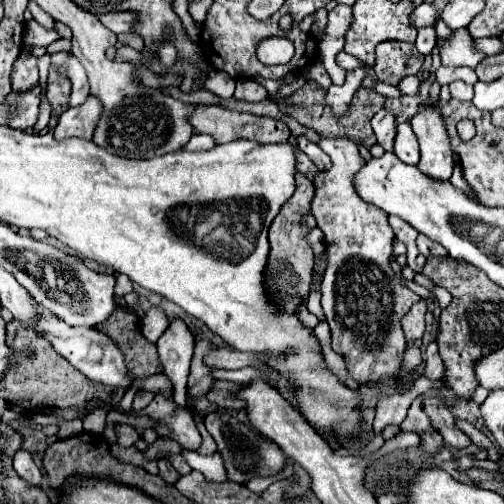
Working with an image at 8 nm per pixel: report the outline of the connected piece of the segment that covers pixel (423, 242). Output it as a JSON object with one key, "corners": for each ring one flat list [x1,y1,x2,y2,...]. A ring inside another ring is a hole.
{"corners":[[418,235,418,249,420,249,420,253,422,253,424,257,438,257,438,255,448,255,448,251,446,251,442,245,438,245,436,241,428,239,426,235]]}

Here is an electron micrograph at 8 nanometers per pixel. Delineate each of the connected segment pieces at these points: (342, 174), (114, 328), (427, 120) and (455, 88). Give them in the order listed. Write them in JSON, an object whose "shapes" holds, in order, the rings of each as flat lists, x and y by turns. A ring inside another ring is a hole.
{"shapes":[[[344,137,322,139,320,149,330,155,332,167,314,177,316,193,312,199,312,215,322,229,338,223,338,245,328,247,328,253,336,253,336,261,328,261,322,275,320,299,332,333,332,349,344,357,350,377,360,385,376,385,382,377,400,381,402,355,406,349,400,321,420,297,412,293,390,267,394,231,388,225,388,215,360,199,354,189,354,175,366,163,358,147]],[[118,307,110,319,100,325,100,329,104,329,106,335,122,349,128,375,132,379,162,373,156,345,140,333,140,319,136,315,130,315,126,309]],[[434,101,418,105,416,115,410,119,412,131,420,143,420,165,418,169,434,179,450,179,454,169,452,149,448,131]],[[454,81,454,83,450,83,450,93,454,99,470,101,474,95,474,89,472,89,472,85,466,85,464,81]]]}

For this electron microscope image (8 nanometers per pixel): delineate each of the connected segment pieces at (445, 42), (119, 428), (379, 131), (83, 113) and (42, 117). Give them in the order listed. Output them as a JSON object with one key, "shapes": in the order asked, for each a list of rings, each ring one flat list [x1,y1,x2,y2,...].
{"shapes":[[[456,29,456,31,452,31,450,37,440,37,438,49,440,49,442,65,446,65,446,67,476,69,476,65,488,57,486,53,482,53,474,47,474,37,470,35,468,29]],[[116,425,116,441,122,445,122,447,128,447,132,445,134,441,138,441,138,433,130,427,130,425]],[[380,109,374,117,372,117,372,129,376,133,378,143,386,149,386,151,394,151,394,137,396,137,396,115,388,109]],[[88,97,88,101,80,107,66,109,60,115,60,123,54,129,54,139,68,139,68,137,82,137,92,139,96,123,100,119,102,105,96,97]],[[45,98,40,102,40,109,39,109,39,115,38,120,36,124,34,125,35,132,41,132,45,128,47,128,50,117,51,117,51,106,49,101]]]}

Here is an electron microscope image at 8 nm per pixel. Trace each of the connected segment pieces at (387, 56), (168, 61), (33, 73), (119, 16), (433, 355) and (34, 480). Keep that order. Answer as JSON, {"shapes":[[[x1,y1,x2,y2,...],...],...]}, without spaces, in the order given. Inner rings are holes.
{"shapes":[[[384,41,376,47,374,71,382,83,398,85,406,75,418,75,424,63,424,55,416,51,412,43,404,41]],[[162,43,160,45,160,61,168,67,176,61,176,49,172,47,172,43]],[[36,57,28,59,16,59,12,67,12,89,14,91,26,91,32,89,38,83,38,67]],[[112,13,112,15,100,15,98,17,104,27,108,27,112,33,128,33,134,23,132,13]],[[430,343,426,349,426,371,424,373,428,379,442,379,444,371,446,371,446,367,438,355,438,347,436,347,436,343]],[[24,449,16,451,16,455,14,455,14,469,16,469,16,473,18,473,28,485,34,485,34,487,42,489,42,471,40,471,40,467,34,463,34,459,32,459,32,455,30,455,28,451,24,451]]]}

